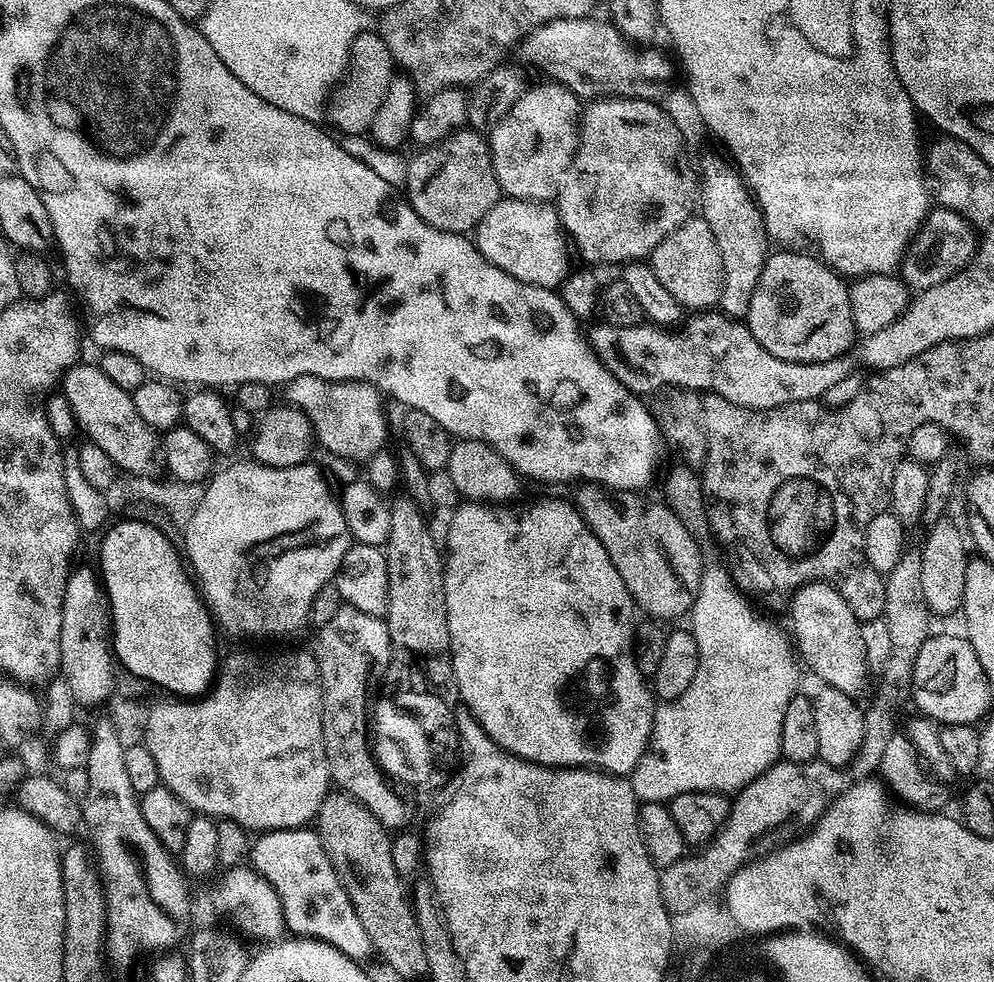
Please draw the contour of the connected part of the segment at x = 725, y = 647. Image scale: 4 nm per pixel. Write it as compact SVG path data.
M707 567L700 573L700 585L696 601L692 603L690 613L690 631L692 637L698 642L698 674L694 674L694 682L686 686L686 691L678 698L661 703L652 714L652 733L648 739L648 748L642 754L638 766L630 773L632 789L637 801L646 804L663 804L670 802L678 794L687 792L719 792L721 794L735 794L741 788L745 788L758 774L765 772L768 767L781 759L780 747L782 746L782 717L786 714L786 706L790 706L790 698L798 695L796 688L796 662L792 658L791 645L784 640L782 633L762 619L748 608L743 598L734 590L732 580L722 568Z

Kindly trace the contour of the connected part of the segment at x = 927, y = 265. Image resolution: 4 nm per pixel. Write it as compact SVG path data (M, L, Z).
M943 206L933 207L904 255L902 279L912 290L938 286L938 282L946 282L946 278L958 274L971 264L977 249L978 232L965 216Z

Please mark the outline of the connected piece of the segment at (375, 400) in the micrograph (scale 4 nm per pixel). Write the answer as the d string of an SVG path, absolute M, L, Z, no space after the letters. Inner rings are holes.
M317 376L294 378L283 385L289 405L298 409L310 422L317 445L333 452L340 460L367 462L385 451L388 440L388 416L384 413L385 397L373 384L353 380L323 380Z

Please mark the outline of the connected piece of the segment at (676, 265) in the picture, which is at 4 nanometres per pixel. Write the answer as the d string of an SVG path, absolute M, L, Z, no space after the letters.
M690 218L682 222L674 234L666 234L666 238L662 238L662 242L658 242L652 251L650 263L654 278L658 278L658 282L662 282L662 286L666 286L668 293L686 310L712 310L719 305L722 294L722 254L718 254L718 242L714 242L714 234L702 218Z

